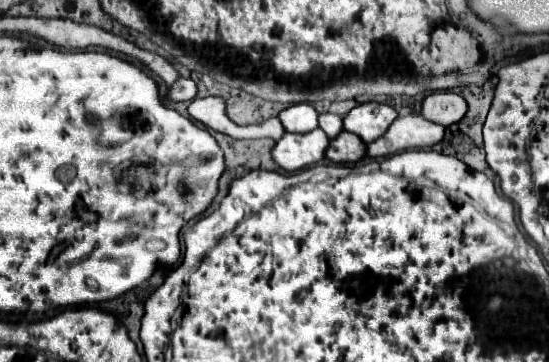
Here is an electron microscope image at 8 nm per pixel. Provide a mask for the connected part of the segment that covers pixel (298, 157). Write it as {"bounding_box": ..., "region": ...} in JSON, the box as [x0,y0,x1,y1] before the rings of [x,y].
{"bounding_box":[271,128,329,172],"region":[[[315,128],[305,134],[285,132],[271,148],[271,158],[279,168],[287,172],[297,172],[323,160],[327,144],[329,138],[325,138],[325,132],[321,128]]]}

